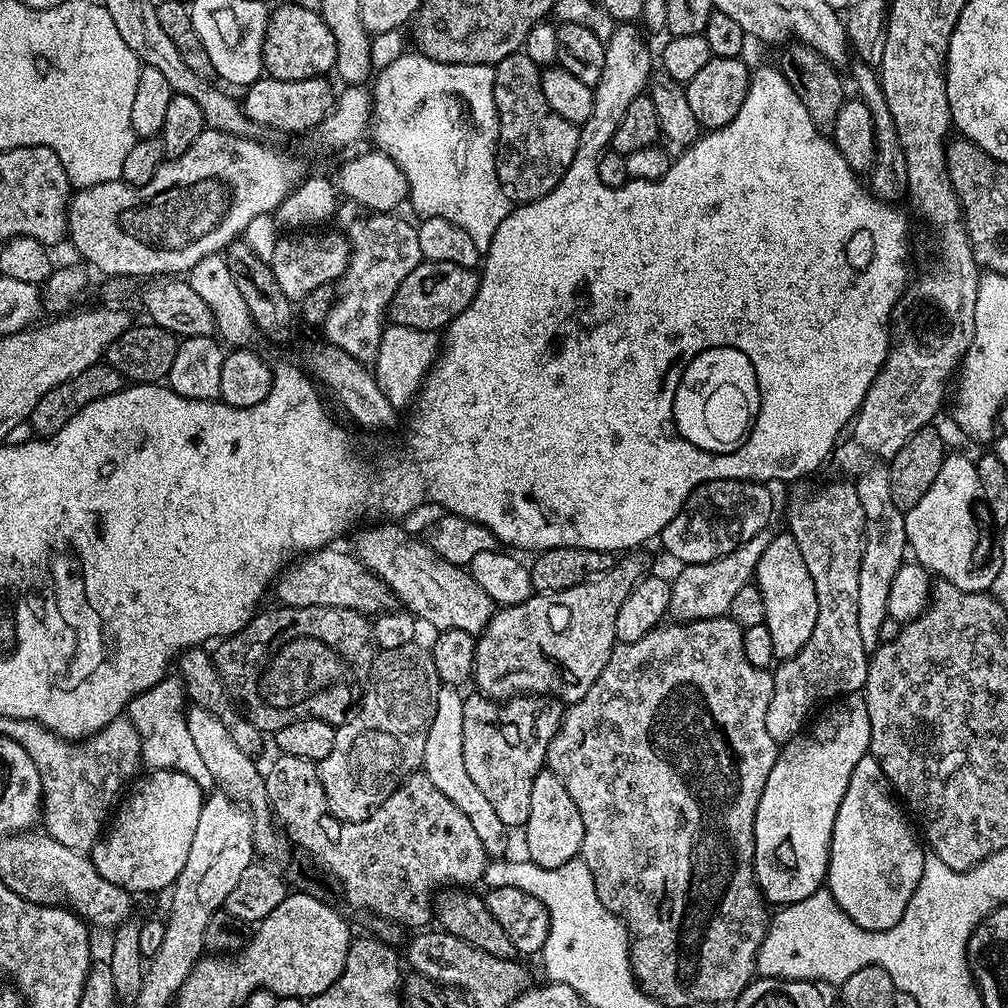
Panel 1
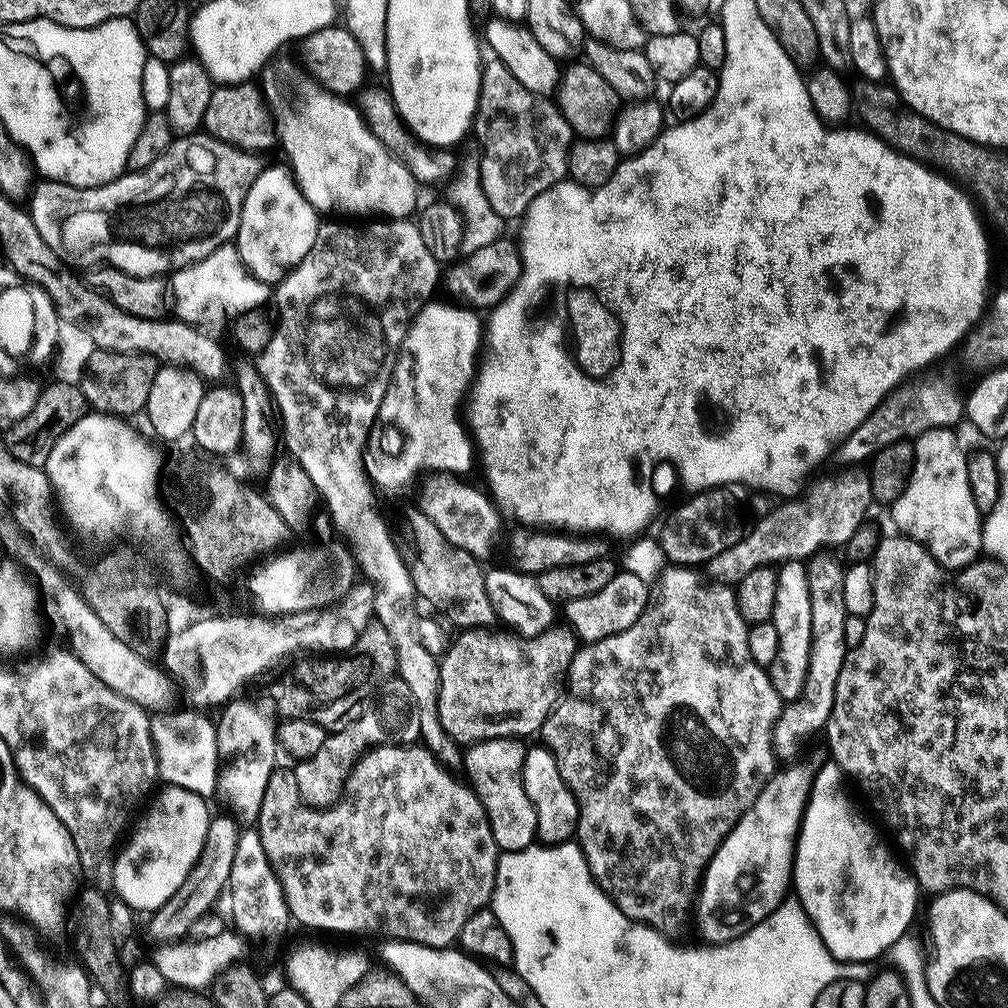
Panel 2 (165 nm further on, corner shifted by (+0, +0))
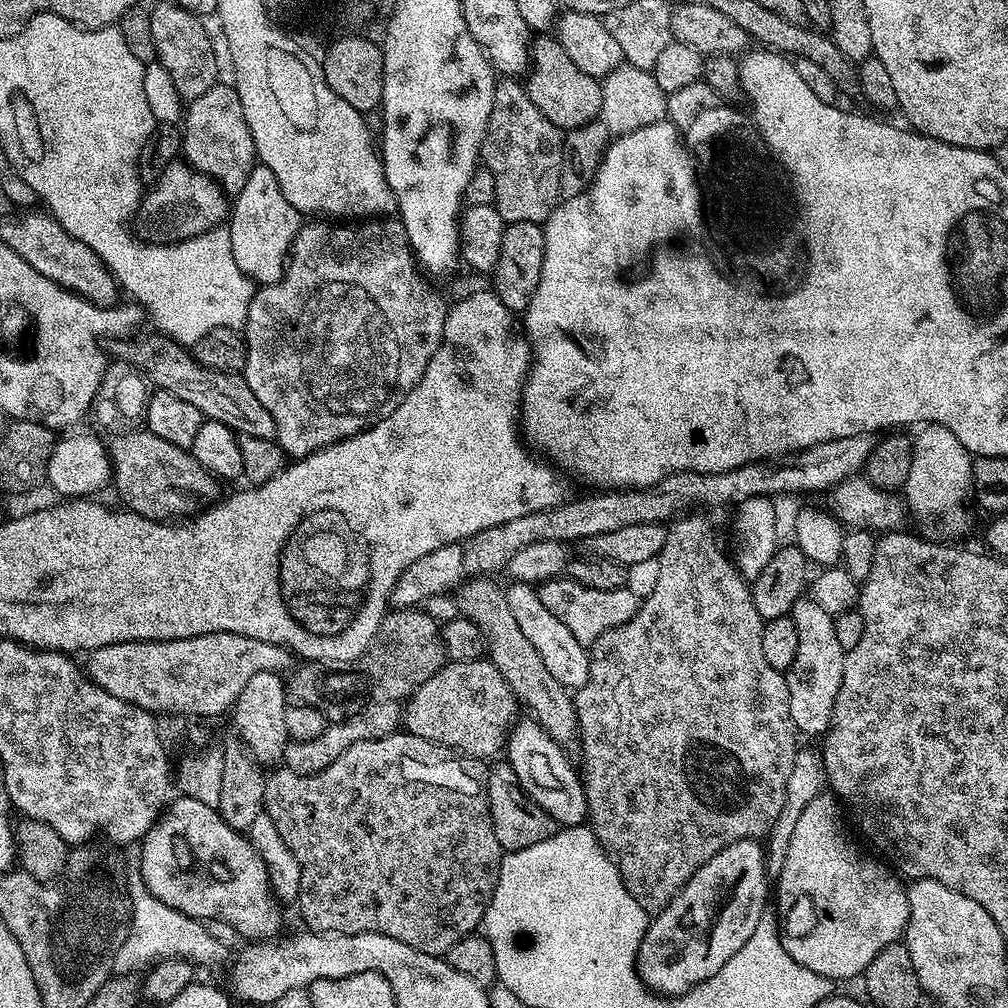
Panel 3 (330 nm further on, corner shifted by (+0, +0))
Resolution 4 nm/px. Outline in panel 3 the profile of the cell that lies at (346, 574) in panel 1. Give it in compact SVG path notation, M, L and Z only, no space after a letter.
M147 430L121 432L113 435L111 440L114 488L116 484L121 498L128 503L125 505L139 516L167 521L179 517L176 516L179 512L195 513L201 507L200 500L216 502L221 499L221 481L204 469L189 449L174 446L166 442L166 438L158 438Z

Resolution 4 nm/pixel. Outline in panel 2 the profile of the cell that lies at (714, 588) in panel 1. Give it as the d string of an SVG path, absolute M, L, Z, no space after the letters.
M856 466L849 468L852 468L849 472L836 472L821 480L813 479L802 498L785 499L781 508L766 513L753 528L751 525L745 531L739 542L730 546L730 550L722 550L722 554L708 560L707 579L735 586L746 578L746 574L750 574L750 570L779 566L785 560L807 561L823 549L820 548L823 544L847 545L848 539L865 527L868 507L874 504L871 475L867 471L859 472Z

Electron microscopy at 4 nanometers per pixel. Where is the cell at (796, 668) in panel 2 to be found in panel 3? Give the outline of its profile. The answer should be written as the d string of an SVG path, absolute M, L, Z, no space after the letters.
M802 598L794 602L790 613L794 626L798 626L798 654L788 667L786 679L790 694L790 718L797 733L819 737L832 727L832 711L842 686L842 670L846 652L838 642L835 622L818 602Z

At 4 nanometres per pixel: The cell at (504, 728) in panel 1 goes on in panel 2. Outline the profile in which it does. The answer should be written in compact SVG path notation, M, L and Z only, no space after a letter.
M503 736L493 740L480 740L471 745L462 756L462 768L468 771L467 781L486 810L494 834L494 842L501 852L517 852L523 848L531 848L537 839L534 802L530 802L530 794L526 794L524 789L524 759L527 753L528 748L523 739Z

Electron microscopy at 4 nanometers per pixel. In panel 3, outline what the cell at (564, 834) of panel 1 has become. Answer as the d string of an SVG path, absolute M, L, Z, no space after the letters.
M520 718L513 723L506 741L506 762L514 770L514 774L518 778L520 787L524 789L525 794L531 798L538 806L542 806L542 810L546 810L546 814L550 814L556 819L557 825L571 826L573 824L584 824L588 819L588 803L586 802L586 794L584 793L584 785L581 777L572 769L572 764L568 761L568 756L563 747L555 744L554 741L546 734L544 727L534 719Z

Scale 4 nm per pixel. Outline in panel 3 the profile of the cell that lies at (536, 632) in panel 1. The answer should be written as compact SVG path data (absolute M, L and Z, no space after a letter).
M453 660L445 663L407 697L402 708L402 728L418 738L455 748L457 752L484 762L487 756L505 747L508 733L518 716L516 708L515 694L510 686L506 686L502 674L498 674L491 660Z

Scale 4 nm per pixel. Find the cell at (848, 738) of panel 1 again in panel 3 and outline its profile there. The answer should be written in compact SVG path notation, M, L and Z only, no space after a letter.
M759 839L739 840L726 846L710 862L706 862L688 879L686 886L660 912L651 917L646 934L642 938L636 970L647 987L661 996L681 996L696 984L705 984L742 946L746 946L760 920L766 914L764 903L768 900L766 848Z

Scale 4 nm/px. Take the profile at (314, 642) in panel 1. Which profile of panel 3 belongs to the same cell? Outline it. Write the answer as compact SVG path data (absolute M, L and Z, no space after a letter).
M419 607L398 608L384 613L384 620L376 631L376 637L372 643L365 648L361 656L349 663L322 662L321 660L310 660L301 663L300 669L287 677L287 699L293 704L302 706L314 706L314 710L322 710L322 714L330 722L349 720L364 711L369 704L381 700L403 701L412 695L416 689L422 686L438 669L443 668L446 663L446 647L441 625L436 625L436 620L426 613L420 612Z

